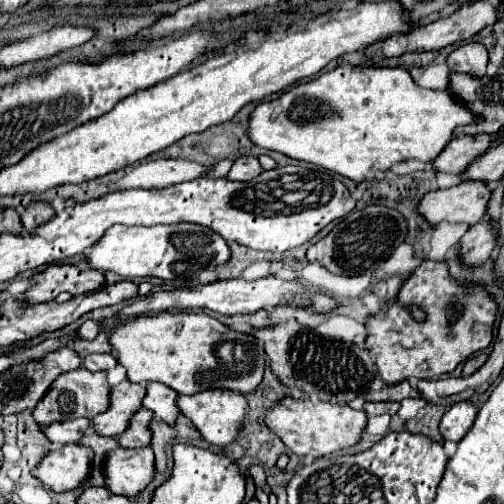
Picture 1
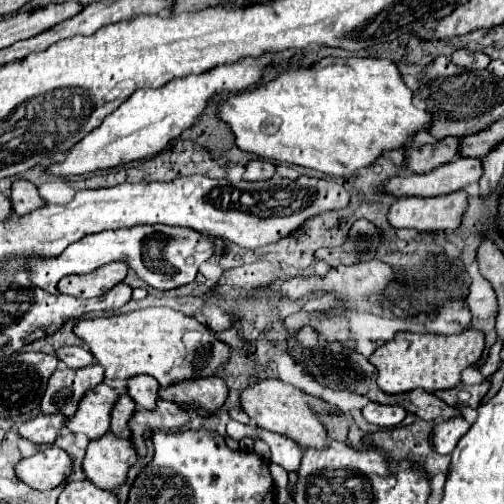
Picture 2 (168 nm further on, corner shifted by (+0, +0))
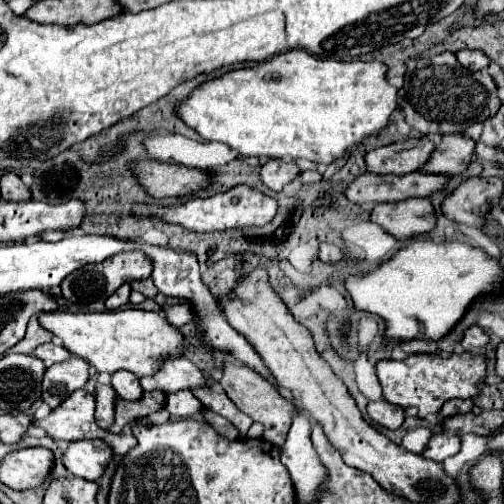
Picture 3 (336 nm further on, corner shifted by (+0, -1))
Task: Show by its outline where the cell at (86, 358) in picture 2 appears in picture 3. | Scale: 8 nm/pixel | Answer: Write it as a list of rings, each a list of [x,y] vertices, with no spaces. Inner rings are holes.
[[[53,341],[39,345],[39,347],[33,351],[33,355],[35,355],[37,359],[41,359],[47,367],[53,365],[53,363],[61,363],[61,361],[65,361],[65,359],[71,357],[71,353],[67,353],[67,349],[65,349],[61,343],[53,343]]]

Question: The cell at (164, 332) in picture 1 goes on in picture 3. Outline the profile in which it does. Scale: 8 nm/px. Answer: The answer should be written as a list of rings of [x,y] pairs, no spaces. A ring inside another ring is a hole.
[[[133,307],[105,313],[51,311],[39,315],[39,325],[61,339],[67,351],[93,365],[97,373],[127,369],[137,377],[155,375],[165,359],[179,357],[183,353],[183,335],[157,311],[141,311]]]

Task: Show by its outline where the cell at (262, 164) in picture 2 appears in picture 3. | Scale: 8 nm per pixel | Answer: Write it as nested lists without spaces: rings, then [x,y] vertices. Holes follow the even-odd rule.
[[[269,159],[259,171],[261,181],[273,191],[281,191],[285,185],[295,181],[299,173],[301,167],[297,167],[297,163],[287,163],[285,159]]]

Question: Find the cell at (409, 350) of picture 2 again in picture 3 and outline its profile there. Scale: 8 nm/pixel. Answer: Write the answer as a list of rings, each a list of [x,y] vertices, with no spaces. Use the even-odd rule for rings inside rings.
[[[461,353],[461,355],[451,355],[449,359],[443,359],[439,355],[409,355],[405,361],[379,361],[377,363],[377,377],[383,387],[383,399],[387,403],[399,405],[399,407],[417,407],[419,419],[425,419],[427,415],[437,415],[443,407],[445,401],[449,399],[473,399],[481,393],[481,385],[485,383],[485,371],[487,363],[483,355],[471,355],[471,353]]]

